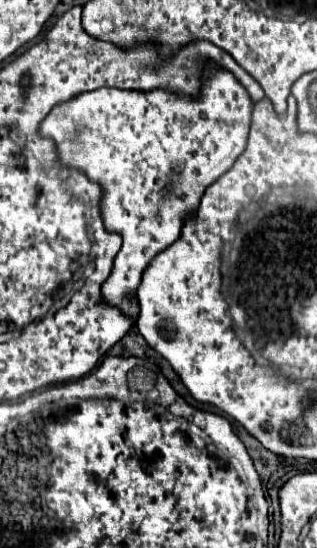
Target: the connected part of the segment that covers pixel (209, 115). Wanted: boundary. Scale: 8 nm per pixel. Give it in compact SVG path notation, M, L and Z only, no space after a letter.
M209 62L203 66L203 70L201 88L195 98L169 92L167 88L149 92L101 88L95 92L81 92L71 100L57 104L39 124L39 134L55 142L59 164L85 172L89 180L97 182L103 190L99 208L101 218L107 224L105 230L119 234L123 238L123 246L115 256L109 278L101 286L101 296L105 304L117 306L133 320L137 318L139 310L137 288L145 268L159 252L177 242L185 222L199 208L199 200L207 186L221 178L221 174L233 166L237 156L247 146L253 114L253 100L249 92L229 70L221 68L219 64Z

